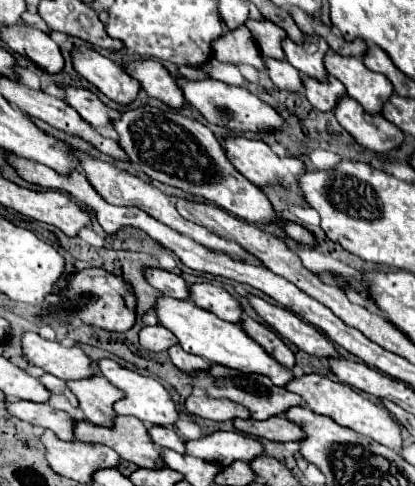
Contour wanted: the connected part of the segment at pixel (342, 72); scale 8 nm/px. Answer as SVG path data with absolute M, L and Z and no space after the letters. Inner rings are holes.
M327 51L323 65L329 75L337 77L345 85L347 95L361 103L369 113L381 113L383 103L393 93L393 85L385 75L367 69L359 57L345 57Z

